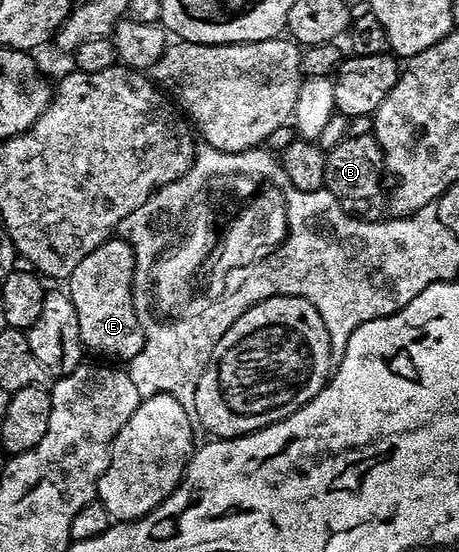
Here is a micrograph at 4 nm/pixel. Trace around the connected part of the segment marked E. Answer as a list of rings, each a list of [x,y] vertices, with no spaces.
[[[119,237],[108,238],[74,267],[68,278],[66,292],[78,314],[79,337],[85,350],[122,361],[132,360],[134,355],[142,351],[145,335],[140,327],[138,308],[134,305],[134,277],[134,251],[131,244]]]

